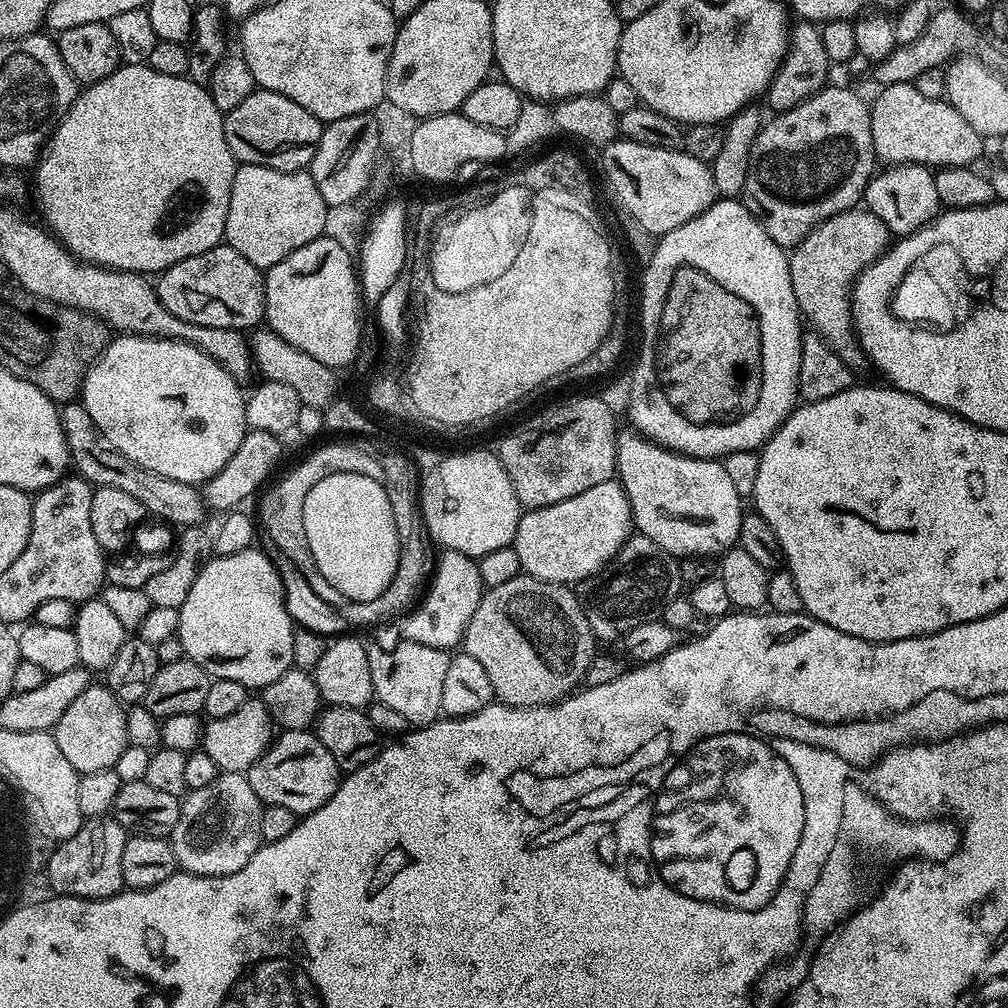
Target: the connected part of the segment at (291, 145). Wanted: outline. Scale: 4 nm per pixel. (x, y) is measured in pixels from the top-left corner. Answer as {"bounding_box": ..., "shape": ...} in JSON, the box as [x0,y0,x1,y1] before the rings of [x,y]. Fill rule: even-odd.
{"bounding_box":[224,90,324,172],"shape":[[[257,90],[226,113],[224,133],[232,155],[240,164],[257,164],[279,172],[298,172],[311,165],[314,150],[324,133],[324,124],[314,118],[310,110],[298,106],[298,102],[277,92]]]}

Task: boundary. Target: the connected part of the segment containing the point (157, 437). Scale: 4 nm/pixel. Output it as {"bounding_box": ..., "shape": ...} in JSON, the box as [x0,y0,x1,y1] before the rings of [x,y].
{"bounding_box":[82,334,249,486],"shape":[[[120,334],[101,352],[100,359],[89,368],[88,375],[84,377],[82,403],[96,424],[96,429],[100,431],[100,435],[105,436],[119,452],[126,454],[126,458],[130,458],[138,466],[162,474],[166,478],[174,478],[178,482],[200,486],[208,481],[211,476],[218,474],[218,470],[222,470],[222,466],[226,466],[226,462],[230,462],[230,454],[234,454],[234,450],[238,450],[244,433],[249,431],[246,422],[246,410],[244,409],[246,396],[243,391],[240,393],[240,388],[241,385],[238,381],[223,366],[216,364],[214,358],[210,358],[202,349],[196,348],[192,344],[186,344],[182,340]]]}

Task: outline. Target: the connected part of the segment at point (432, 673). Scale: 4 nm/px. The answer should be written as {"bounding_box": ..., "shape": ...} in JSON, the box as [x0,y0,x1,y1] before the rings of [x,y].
{"bounding_box":[368,640,452,726],"shape":[[[404,640],[393,648],[368,648],[368,661],[370,662],[370,678],[372,690],[377,701],[381,700],[392,712],[397,712],[404,720],[409,720],[409,725],[423,726],[433,724],[441,719],[442,713],[442,685],[446,678],[446,670],[450,667],[452,656],[445,649],[434,646],[422,646],[418,642]]]}

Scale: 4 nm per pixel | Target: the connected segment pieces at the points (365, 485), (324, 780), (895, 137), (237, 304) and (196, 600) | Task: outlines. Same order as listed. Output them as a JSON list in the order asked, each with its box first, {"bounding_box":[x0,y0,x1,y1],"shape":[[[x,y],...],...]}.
[{"bounding_box":[304,474,402,603],"shape":[[[330,474],[304,499],[304,529],[310,554],[338,594],[356,603],[370,602],[388,589],[402,551],[395,518],[381,481],[362,474]]]},{"bounding_box":[246,730,342,818],"shape":[[[312,730],[281,731],[268,749],[252,763],[246,775],[261,805],[286,806],[286,810],[300,818],[321,808],[340,788],[342,779],[341,770],[334,762],[334,754],[322,746]]]},{"bounding_box":[870,84,985,170],"shape":[[[890,84],[879,89],[880,93],[876,96],[876,101],[871,101],[870,107],[872,110],[872,133],[874,134],[874,150],[876,151],[877,161],[883,162],[888,166],[897,164],[923,164],[933,170],[941,168],[966,168],[975,165],[976,159],[984,152],[985,137],[978,134],[978,130],[974,130],[974,126],[970,126],[970,122],[966,122],[966,118],[962,118],[962,114],[958,114],[958,110],[954,110],[954,106],[949,104],[947,99],[935,100],[934,98],[926,98],[920,94],[914,84]]]},{"bounding_box":[154,244,266,330],"shape":[[[215,244],[210,250],[202,254],[194,254],[194,258],[179,260],[174,266],[165,268],[155,277],[154,287],[162,306],[170,310],[178,318],[182,318],[191,324],[206,326],[207,328],[235,328],[237,330],[252,330],[256,324],[265,319],[266,290],[264,289],[265,273],[254,266],[254,262],[242,258],[238,250],[234,250],[229,244]]]},{"bounding_box":[179,547,296,690],"shape":[[[255,547],[229,556],[216,556],[194,578],[190,594],[180,609],[179,637],[187,659],[202,666],[209,676],[221,680],[230,678],[230,682],[242,682],[249,690],[263,690],[270,682],[278,682],[282,674],[293,667],[294,634],[296,628],[284,605],[284,587],[276,565],[267,560]]]}]

